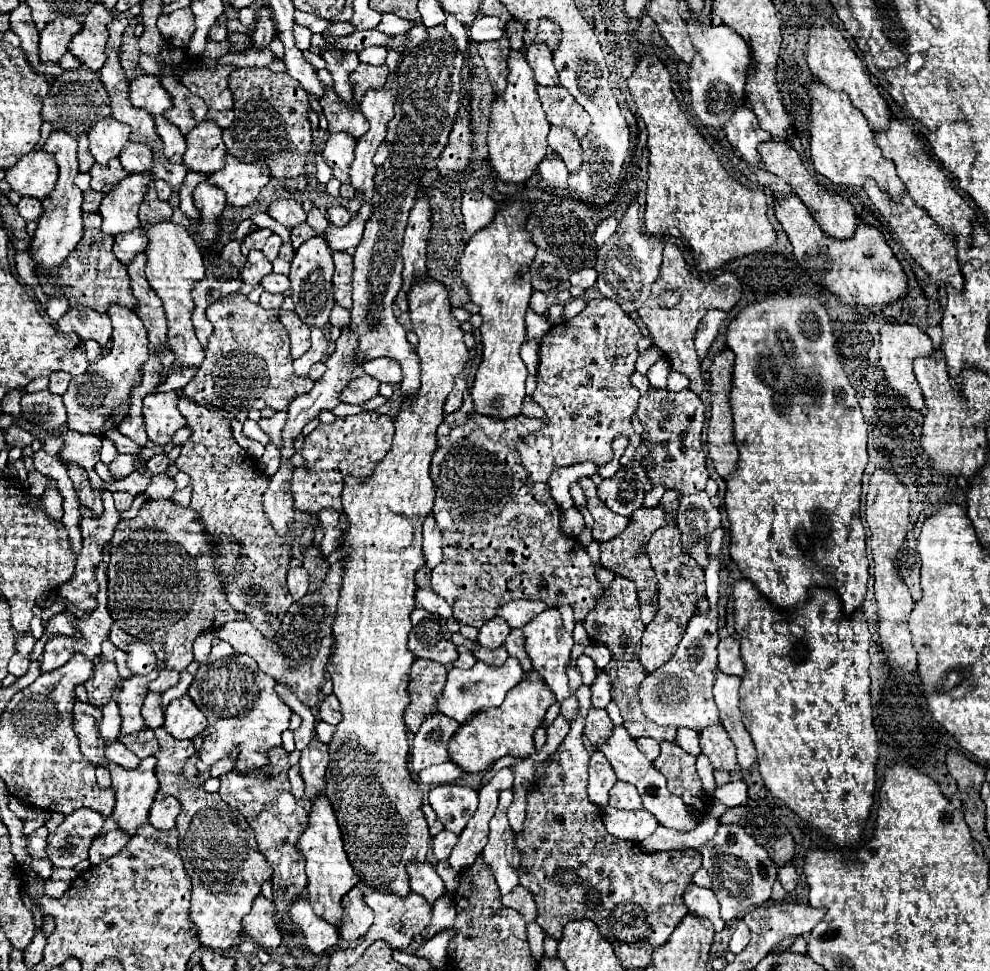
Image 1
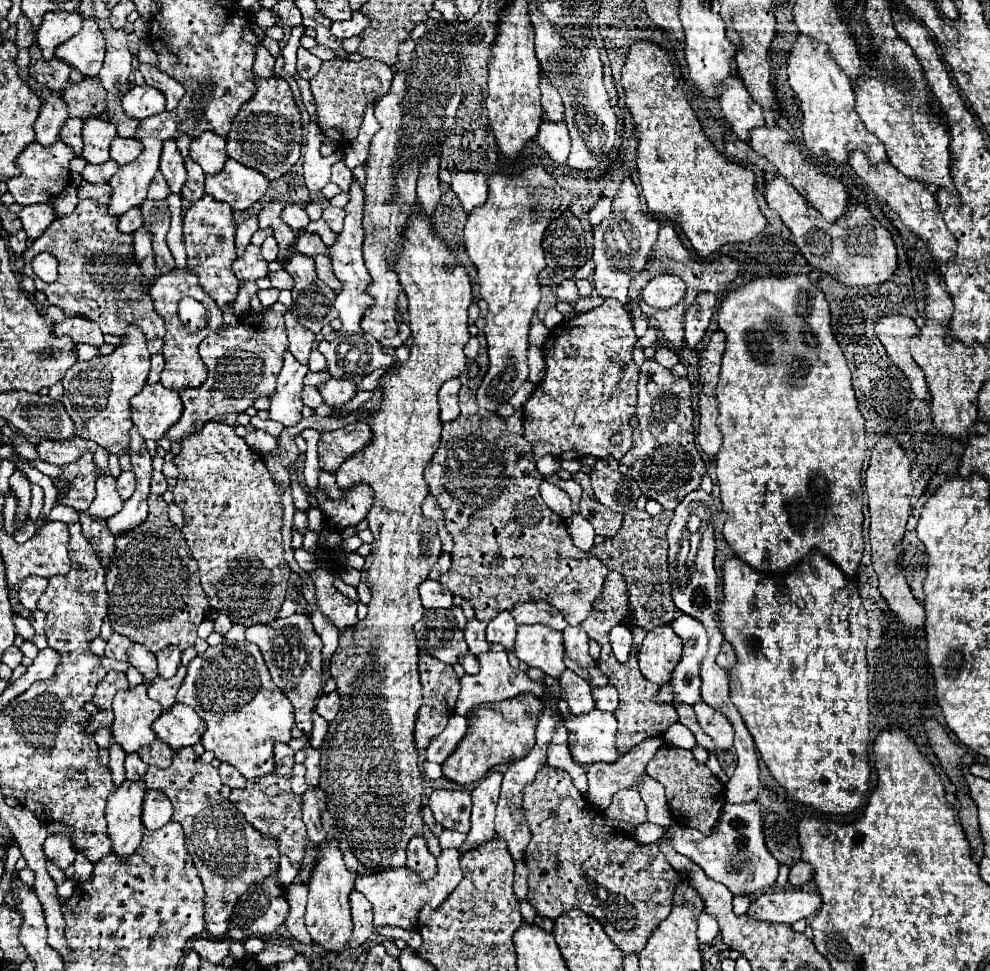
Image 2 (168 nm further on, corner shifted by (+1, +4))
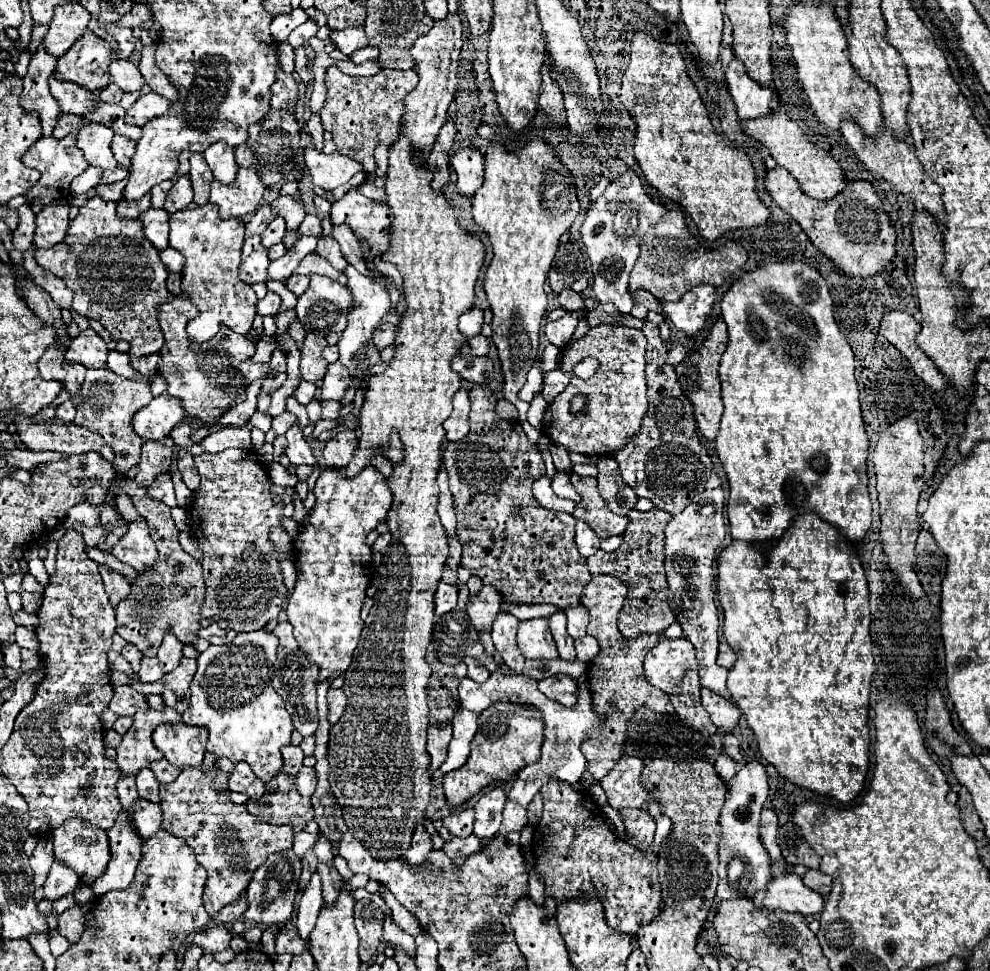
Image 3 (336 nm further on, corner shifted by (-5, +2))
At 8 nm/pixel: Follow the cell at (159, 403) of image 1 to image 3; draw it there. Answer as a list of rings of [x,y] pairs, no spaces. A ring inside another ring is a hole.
[[[162,393],[160,397],[154,397],[150,405],[146,405],[134,415],[132,427],[144,441],[148,439],[162,441],[184,419],[186,419],[186,413],[184,413],[184,407],[180,405],[180,399],[168,393]]]

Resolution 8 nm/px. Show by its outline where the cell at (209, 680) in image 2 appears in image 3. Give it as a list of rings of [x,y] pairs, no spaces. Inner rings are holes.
[[[266,629],[238,633],[234,641],[228,645],[220,645],[220,647],[210,645],[204,653],[198,655],[198,671],[190,683],[192,689],[190,707],[182,713],[186,725],[208,729],[210,735],[206,749],[210,753],[216,753],[218,757],[228,757],[232,763],[246,761],[262,783],[268,783],[282,769],[280,749],[284,745],[290,745],[290,733],[294,729],[290,713],[284,707],[284,701],[280,701],[280,695],[272,689],[272,675],[274,675],[272,665],[276,661],[276,649],[278,649],[278,639],[274,637],[274,633]]]

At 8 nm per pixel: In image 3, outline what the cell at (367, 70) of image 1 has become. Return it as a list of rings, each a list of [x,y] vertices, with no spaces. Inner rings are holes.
[[[336,65],[328,67],[326,71],[326,87],[328,87],[328,97],[326,103],[320,111],[320,119],[326,131],[332,133],[332,139],[338,147],[338,153],[352,157],[358,161],[366,173],[372,173],[376,169],[376,159],[374,159],[374,149],[378,145],[392,145],[398,139],[400,133],[400,119],[404,115],[404,97],[416,87],[418,75],[410,71],[396,71],[396,69],[382,69],[374,77],[348,77],[344,75]]]

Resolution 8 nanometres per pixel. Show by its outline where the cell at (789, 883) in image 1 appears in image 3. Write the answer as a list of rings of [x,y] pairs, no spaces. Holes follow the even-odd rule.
[[[818,869],[816,871],[808,871],[802,879],[804,879],[806,887],[810,887],[812,891],[816,891],[820,895],[828,895],[830,889],[832,889],[832,879],[826,873],[818,871]]]

